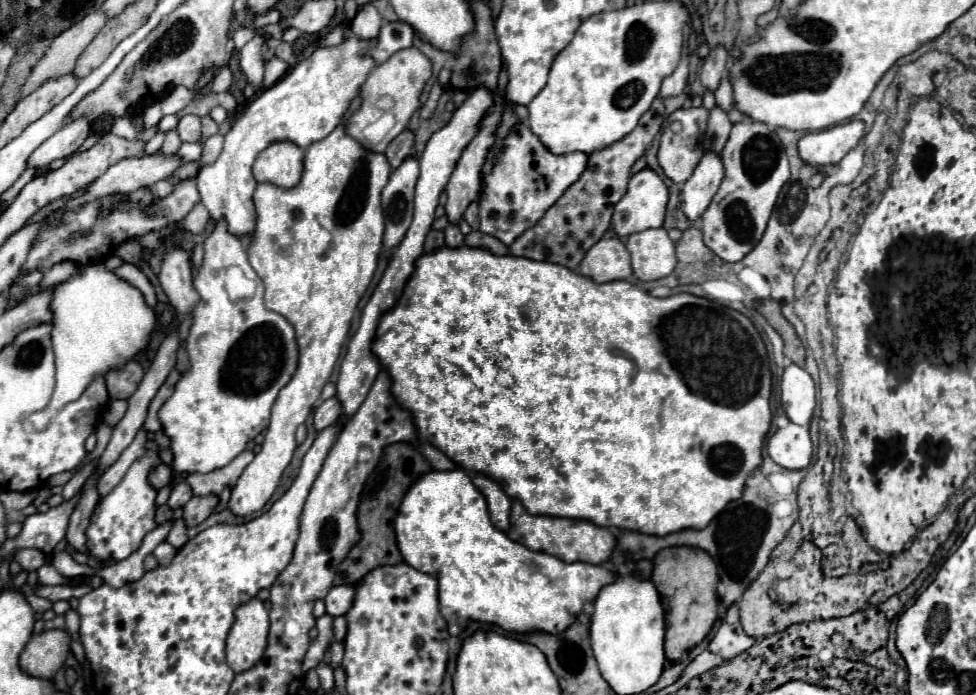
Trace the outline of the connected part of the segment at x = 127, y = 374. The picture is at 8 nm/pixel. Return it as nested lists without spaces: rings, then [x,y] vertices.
[[[130,361],[126,367],[106,373],[104,379],[106,379],[110,399],[128,399],[136,391],[142,377],[144,371],[136,361]]]

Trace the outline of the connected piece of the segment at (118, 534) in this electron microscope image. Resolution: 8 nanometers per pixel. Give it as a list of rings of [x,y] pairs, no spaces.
[[[146,449],[146,453],[132,463],[124,479],[106,497],[98,501],[98,505],[92,511],[90,525],[86,529],[86,549],[90,557],[96,557],[98,561],[122,561],[134,551],[138,551],[146,533],[158,527],[154,519],[158,489],[150,485],[148,475],[160,463],[160,453],[156,449]]]

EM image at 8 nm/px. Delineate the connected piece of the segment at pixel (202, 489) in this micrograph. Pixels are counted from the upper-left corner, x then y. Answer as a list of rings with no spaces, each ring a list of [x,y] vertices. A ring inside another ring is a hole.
[[[242,451],[236,459],[232,459],[228,465],[224,465],[222,469],[214,469],[212,473],[192,473],[188,475],[188,485],[192,487],[194,495],[220,495],[226,487],[232,487],[238,477],[242,475],[244,467],[254,459],[252,451]]]

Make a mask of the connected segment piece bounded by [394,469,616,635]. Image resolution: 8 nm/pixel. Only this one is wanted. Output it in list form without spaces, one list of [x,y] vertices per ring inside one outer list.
[[[462,469],[424,473],[424,477],[420,477],[420,481],[416,481],[408,493],[404,493],[404,501],[394,517],[394,529],[398,549],[406,563],[428,575],[436,573],[440,613],[448,623],[450,635],[460,635],[468,621],[494,623],[504,631],[514,633],[560,633],[576,619],[586,601],[594,601],[598,591],[616,579],[616,575],[604,567],[588,563],[564,563],[558,557],[542,551],[530,551],[524,545],[508,539],[492,525],[484,495],[472,485],[470,475]]]

